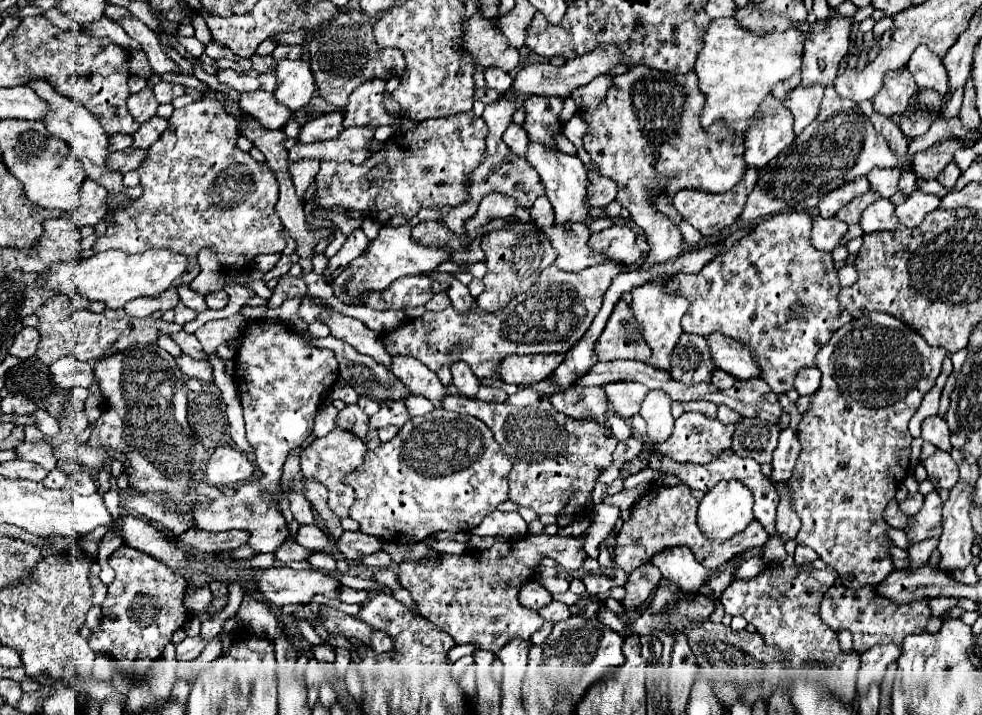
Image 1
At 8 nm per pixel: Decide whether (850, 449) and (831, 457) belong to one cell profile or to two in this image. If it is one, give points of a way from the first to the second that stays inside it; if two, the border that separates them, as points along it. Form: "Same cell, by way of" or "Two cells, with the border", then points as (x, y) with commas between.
Same cell, by way of (841, 457)

